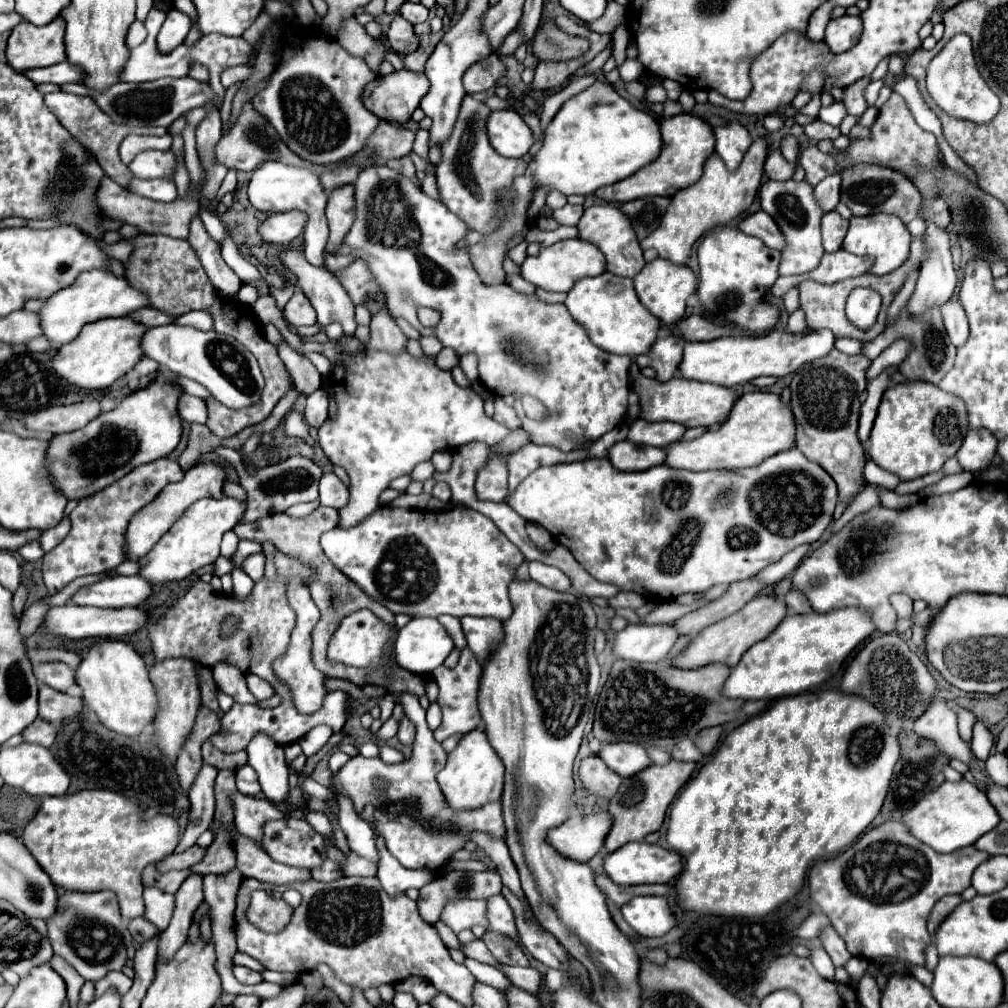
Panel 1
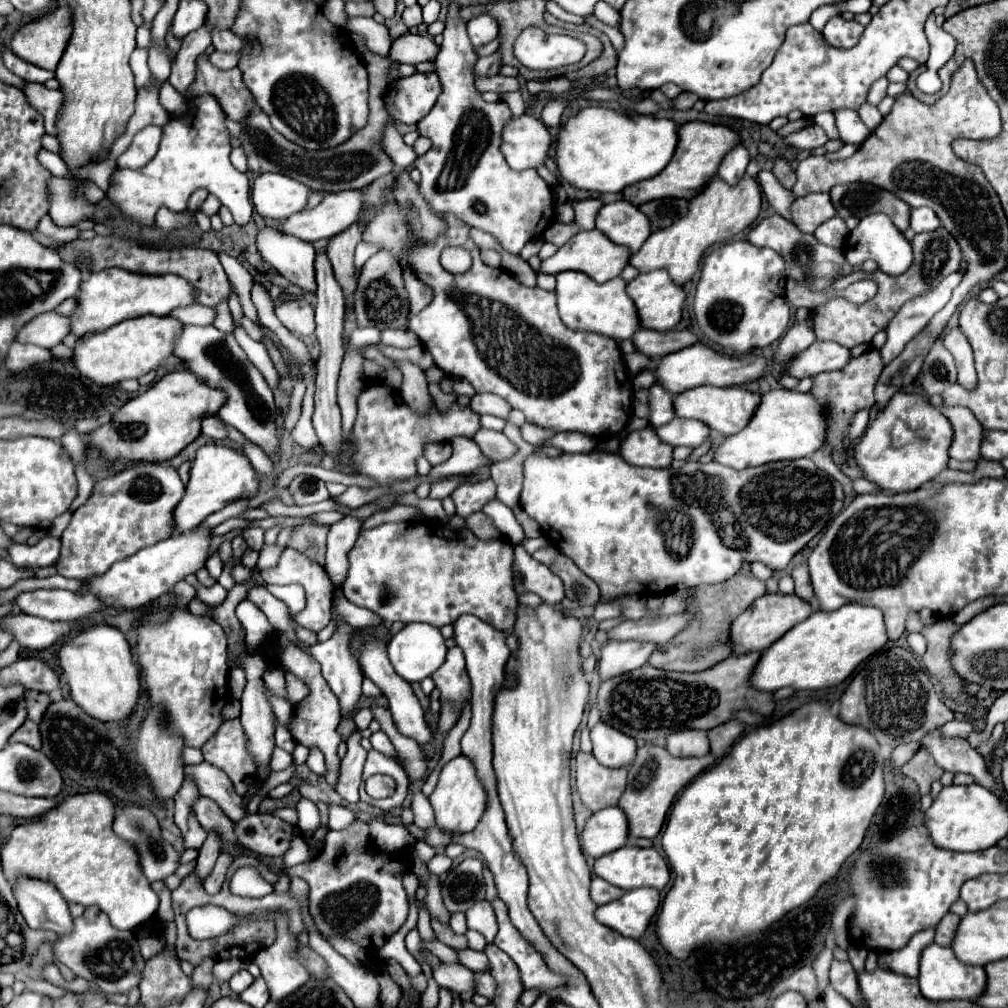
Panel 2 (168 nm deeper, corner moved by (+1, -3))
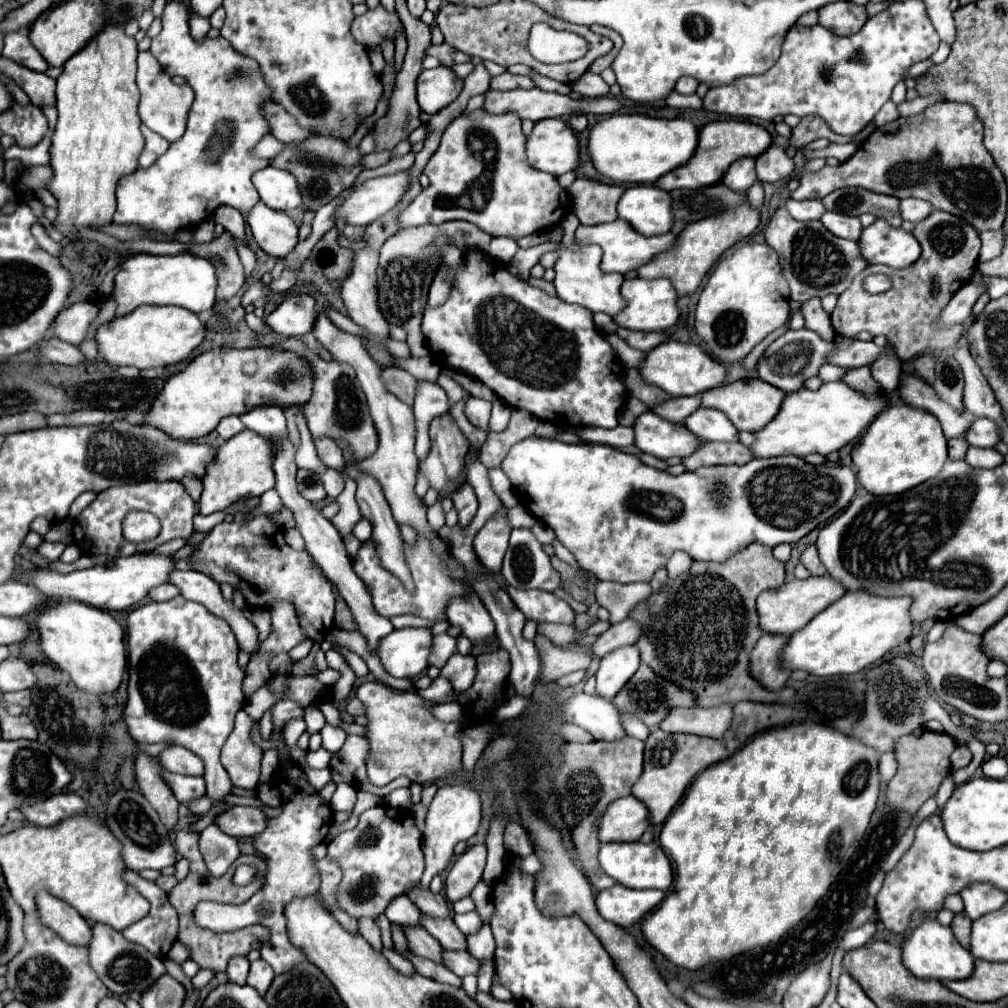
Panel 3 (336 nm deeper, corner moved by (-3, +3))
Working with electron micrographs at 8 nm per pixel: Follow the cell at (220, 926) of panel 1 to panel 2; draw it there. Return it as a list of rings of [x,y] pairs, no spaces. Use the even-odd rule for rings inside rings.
[[[220,854],[220,858],[216,860],[216,866],[214,866],[214,870],[212,870],[212,874],[204,880],[204,890],[206,890],[208,894],[218,894],[218,892],[220,892],[224,880],[226,880],[226,874],[228,874],[228,866],[230,866],[230,862],[232,862],[230,856]]]

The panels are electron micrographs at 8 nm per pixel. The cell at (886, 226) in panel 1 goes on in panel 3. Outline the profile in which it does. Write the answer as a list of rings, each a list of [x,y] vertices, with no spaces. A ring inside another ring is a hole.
[[[876,220],[872,226],[864,228],[858,240],[862,256],[870,264],[886,264],[890,268],[908,268],[920,258],[920,244],[902,228],[892,228],[888,222]]]

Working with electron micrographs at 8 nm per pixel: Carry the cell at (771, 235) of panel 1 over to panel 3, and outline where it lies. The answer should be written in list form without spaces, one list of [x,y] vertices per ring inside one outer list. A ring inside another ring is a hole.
[[[778,208],[766,226],[766,242],[778,252],[784,278],[790,284],[790,298],[806,302],[810,298],[824,298],[828,294],[842,294],[852,280],[868,266],[854,240],[834,236],[820,220],[798,222],[790,218],[786,208]]]

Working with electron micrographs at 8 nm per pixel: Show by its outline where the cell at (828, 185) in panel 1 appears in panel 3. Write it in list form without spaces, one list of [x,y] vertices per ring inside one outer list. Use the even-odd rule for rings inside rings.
[[[788,200],[786,202],[786,210],[790,212],[792,218],[800,220],[800,222],[810,222],[810,220],[820,220],[820,216],[826,212],[826,208],[822,206],[820,200]]]

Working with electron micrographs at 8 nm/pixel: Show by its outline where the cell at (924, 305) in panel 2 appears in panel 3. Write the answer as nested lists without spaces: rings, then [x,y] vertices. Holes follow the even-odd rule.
[[[882,356],[878,358],[870,370],[872,370],[872,378],[878,382],[880,390],[884,392],[894,392],[898,388],[900,382],[900,360],[894,356]]]

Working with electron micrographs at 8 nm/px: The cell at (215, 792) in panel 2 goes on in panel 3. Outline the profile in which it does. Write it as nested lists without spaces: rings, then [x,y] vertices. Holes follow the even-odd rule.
[[[168,746],[158,754],[160,764],[166,770],[174,770],[178,774],[198,774],[202,776],[202,760],[194,758],[194,754],[190,754],[190,750],[186,750],[184,746]]]

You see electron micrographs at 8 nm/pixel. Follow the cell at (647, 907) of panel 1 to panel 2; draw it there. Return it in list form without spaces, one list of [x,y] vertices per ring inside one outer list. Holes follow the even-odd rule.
[[[636,888],[626,892],[620,900],[600,906],[596,918],[622,936],[638,940],[648,930],[658,906],[660,892],[656,888]]]

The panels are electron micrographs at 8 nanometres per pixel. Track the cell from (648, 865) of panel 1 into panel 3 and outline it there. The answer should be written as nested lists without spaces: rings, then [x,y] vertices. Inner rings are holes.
[[[606,842],[600,846],[598,854],[602,870],[612,876],[618,884],[628,888],[656,888],[668,890],[672,884],[672,866],[662,848],[656,842],[642,844],[642,842]]]

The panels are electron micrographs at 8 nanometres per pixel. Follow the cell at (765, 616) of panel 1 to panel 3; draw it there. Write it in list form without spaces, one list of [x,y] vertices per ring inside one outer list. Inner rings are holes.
[[[828,574],[824,576],[810,576],[808,580],[792,580],[782,584],[778,590],[766,590],[758,596],[758,616],[760,616],[760,626],[764,632],[774,632],[774,634],[794,634],[796,630],[804,628],[818,612],[828,608],[832,602],[844,596],[844,586],[830,578]]]

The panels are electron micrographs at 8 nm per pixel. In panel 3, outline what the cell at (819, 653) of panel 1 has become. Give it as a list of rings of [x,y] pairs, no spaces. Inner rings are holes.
[[[862,590],[846,592],[838,602],[816,614],[802,630],[790,636],[790,642],[782,652],[782,666],[790,670],[806,670],[814,676],[856,674],[880,660],[886,652],[910,640],[910,604],[910,596],[882,598]]]

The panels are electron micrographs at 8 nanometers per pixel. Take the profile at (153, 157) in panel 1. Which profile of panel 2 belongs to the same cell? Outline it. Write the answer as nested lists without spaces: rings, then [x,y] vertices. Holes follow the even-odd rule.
[[[200,96],[190,102],[190,110],[164,126],[164,138],[158,154],[150,164],[136,170],[116,170],[114,184],[108,188],[108,198],[126,216],[138,218],[142,224],[152,224],[160,206],[168,206],[172,212],[184,212],[190,194],[196,188],[206,188],[226,208],[230,208],[234,222],[244,226],[252,216],[250,184],[246,174],[238,172],[230,164],[230,136],[224,128],[222,108],[212,96]]]

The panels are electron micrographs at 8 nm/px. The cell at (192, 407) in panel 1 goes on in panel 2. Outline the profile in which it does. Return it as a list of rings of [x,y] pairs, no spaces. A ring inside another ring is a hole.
[[[204,416],[204,420],[202,420],[202,434],[210,436],[210,438],[214,438],[214,440],[222,440],[222,438],[226,438],[226,430],[224,430],[224,426],[222,426],[220,420],[214,418],[214,416]]]

